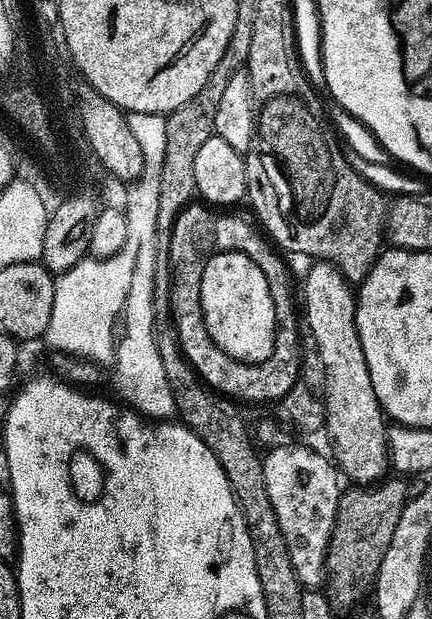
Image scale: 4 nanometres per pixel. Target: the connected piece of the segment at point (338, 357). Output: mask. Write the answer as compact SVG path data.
M314 261L309 264L310 272L306 275L306 284L302 287L302 295L306 298L306 317L304 313L304 327L310 330L310 335L314 338L312 344L313 350L317 352L320 357L320 362L324 365L324 377L326 378L326 396L324 408L324 431L330 434L330 443L334 446L334 455L332 454L333 462L336 464L339 472L343 476L346 475L350 479L355 479L353 482L358 485L373 485L379 482L387 474L390 467L390 454L386 451L386 433L388 430L388 419L384 414L382 406L378 403L376 397L376 389L372 389L372 377L368 373L368 361L364 361L364 349L360 345L360 337L356 329L356 295L352 290L351 284L346 282L344 276L338 272L338 268L333 267L331 263L325 261Z

